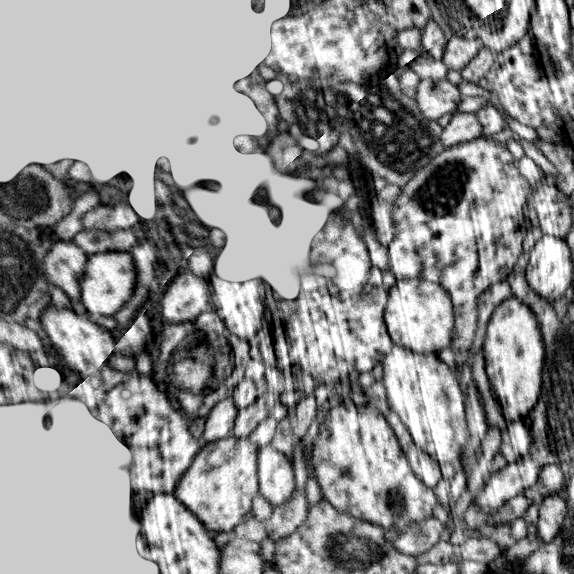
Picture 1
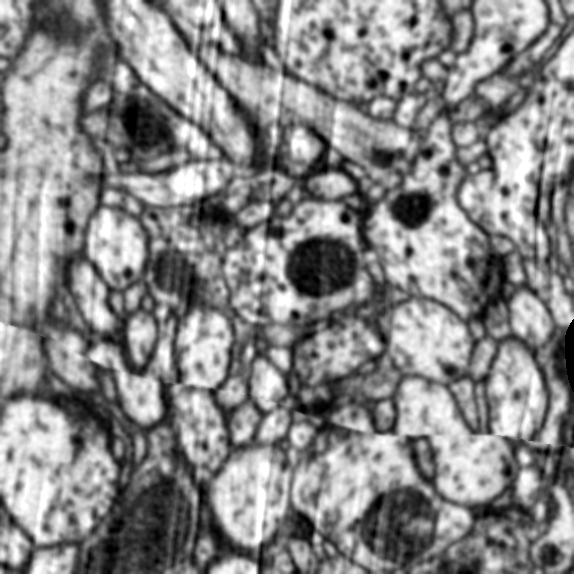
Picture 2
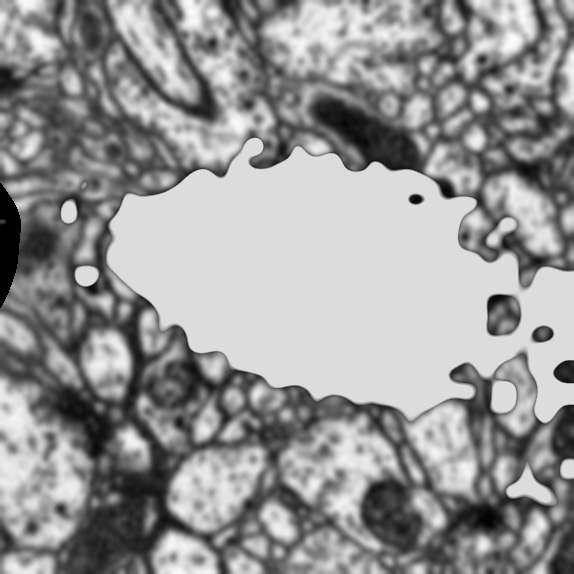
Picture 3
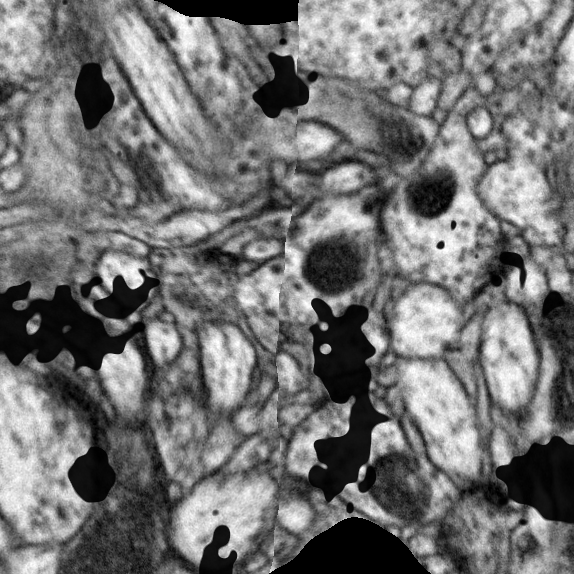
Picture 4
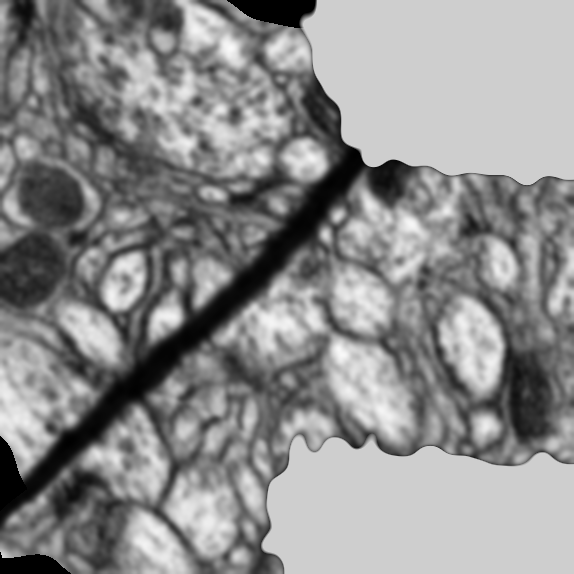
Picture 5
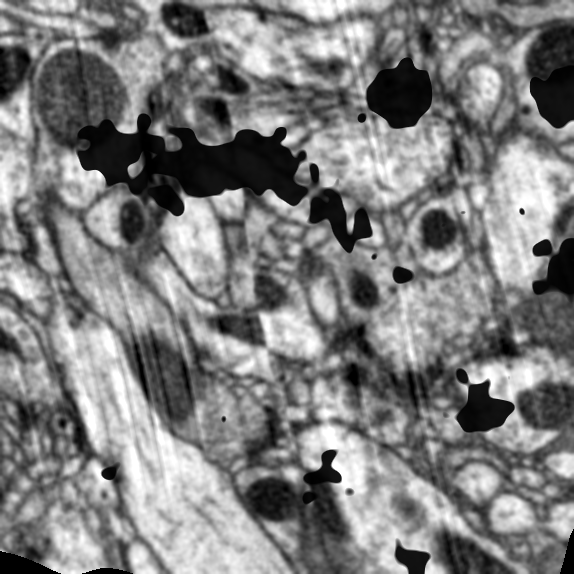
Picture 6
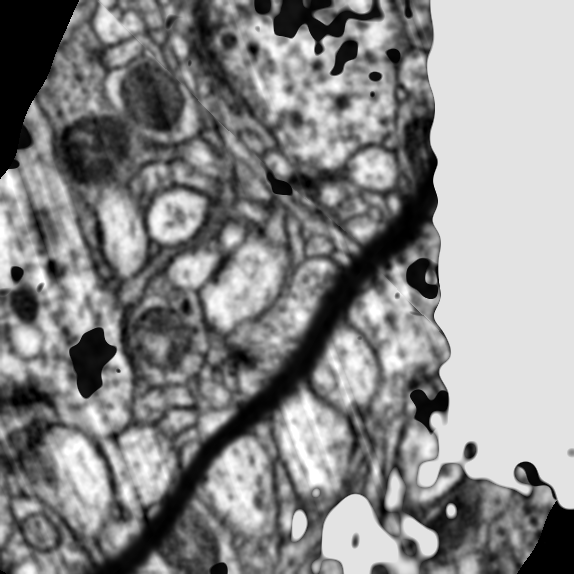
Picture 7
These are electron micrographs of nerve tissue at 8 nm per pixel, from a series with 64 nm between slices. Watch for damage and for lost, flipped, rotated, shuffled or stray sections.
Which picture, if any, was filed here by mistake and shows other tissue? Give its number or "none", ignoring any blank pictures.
6

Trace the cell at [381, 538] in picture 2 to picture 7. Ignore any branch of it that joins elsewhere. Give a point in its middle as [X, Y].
[233, 475]

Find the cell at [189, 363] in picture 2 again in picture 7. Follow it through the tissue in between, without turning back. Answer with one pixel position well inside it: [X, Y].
[252, 277]

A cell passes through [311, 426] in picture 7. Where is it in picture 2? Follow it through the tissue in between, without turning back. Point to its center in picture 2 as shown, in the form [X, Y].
[475, 465]

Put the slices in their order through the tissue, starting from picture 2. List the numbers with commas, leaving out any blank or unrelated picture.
2, 4, 3, 1, 5, 7

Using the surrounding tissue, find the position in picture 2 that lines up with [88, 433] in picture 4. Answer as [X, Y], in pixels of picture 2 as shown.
[103, 442]

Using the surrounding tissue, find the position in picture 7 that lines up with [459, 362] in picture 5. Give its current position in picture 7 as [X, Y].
[409, 470]

